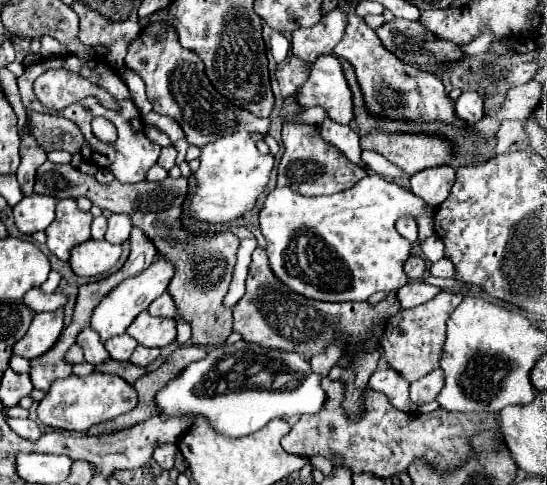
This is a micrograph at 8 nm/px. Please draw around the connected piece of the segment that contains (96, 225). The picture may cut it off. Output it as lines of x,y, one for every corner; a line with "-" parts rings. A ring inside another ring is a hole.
104,216
94,218
94,222
92,222
92,238
94,238
94,240
104,240
106,228
108,228
108,222
106,222

